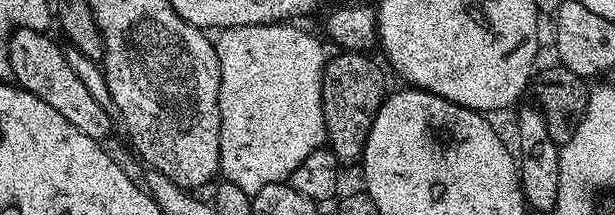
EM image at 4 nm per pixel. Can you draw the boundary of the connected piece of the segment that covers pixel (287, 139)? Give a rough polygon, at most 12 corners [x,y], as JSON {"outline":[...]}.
{"outline":[[289,21],[216,38],[220,174],[286,182],[326,125],[328,53]]}

